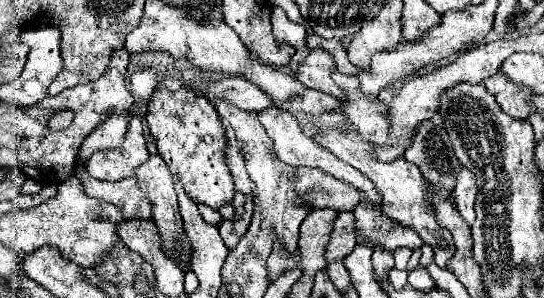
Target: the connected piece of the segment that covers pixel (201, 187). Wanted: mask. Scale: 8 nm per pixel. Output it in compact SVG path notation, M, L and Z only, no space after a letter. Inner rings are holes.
M159 86L149 102L147 122L151 136L157 142L159 156L181 180L187 196L191 196L193 202L207 204L215 210L233 202L235 184L225 164L225 130L217 110L213 110L213 104L207 98L195 96L191 88L169 92L167 88Z

